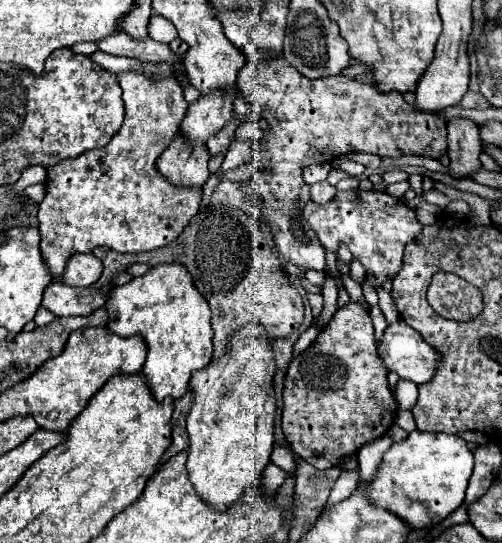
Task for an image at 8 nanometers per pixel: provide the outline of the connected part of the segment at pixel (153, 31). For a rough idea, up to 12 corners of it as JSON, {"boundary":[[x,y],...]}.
{"boundary":[[152,16],[148,36],[172,42],[178,34],[164,16]]}

